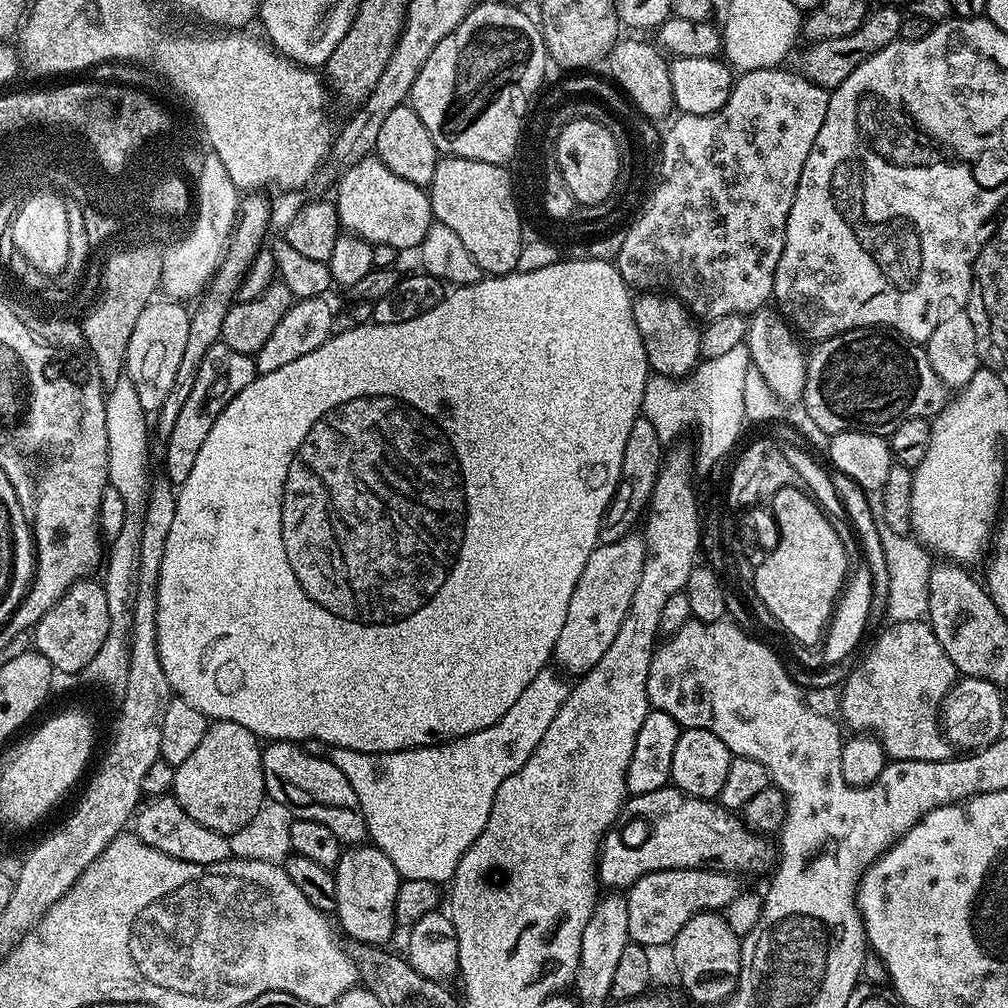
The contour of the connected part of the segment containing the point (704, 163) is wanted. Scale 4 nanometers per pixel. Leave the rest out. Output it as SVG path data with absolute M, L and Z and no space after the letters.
M777 66L737 75L730 98L726 106L722 106L722 110L705 116L677 115L672 129L664 138L662 137L662 147L658 152L660 185L653 190L648 209L633 222L632 229L623 233L621 252L614 259L616 269L628 283L629 289L639 290L641 293L671 294L692 313L693 317L704 316L705 321L722 318L722 314L753 314L773 299L774 274L778 270L778 258L782 258L782 246L786 238L786 218L790 218L790 206L794 206L798 178L802 178L802 166L806 166L806 158L810 158L810 146L814 146L814 138L818 138L822 122L826 122L830 95L829 89L810 82L799 71L787 72L786 69L787 67Z

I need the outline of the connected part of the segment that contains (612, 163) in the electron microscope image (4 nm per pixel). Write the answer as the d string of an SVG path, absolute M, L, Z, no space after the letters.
M588 120L570 122L558 135L554 143L554 164L560 169L566 186L570 186L570 194L574 194L577 205L602 203L615 193L620 168L617 145L617 134Z

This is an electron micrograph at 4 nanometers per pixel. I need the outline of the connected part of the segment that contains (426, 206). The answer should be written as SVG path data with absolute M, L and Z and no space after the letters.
M369 154L357 164L347 165L343 169L340 181L336 184L336 217L340 219L340 227L345 233L358 236L373 246L377 244L389 244L397 250L404 248L419 249L422 238L426 238L426 232L434 223L432 207L428 201L428 193L423 188L414 186L414 182L406 182L406 178L398 178L394 170L390 170L375 155Z

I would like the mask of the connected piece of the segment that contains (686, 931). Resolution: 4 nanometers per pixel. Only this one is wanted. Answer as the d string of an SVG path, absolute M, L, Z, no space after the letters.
M719 911L694 914L694 918L678 930L670 945L672 964L680 975L680 984L685 992L683 995L689 1001L692 999L696 1004L719 1006L734 994L740 973L740 942L741 937L726 926Z

